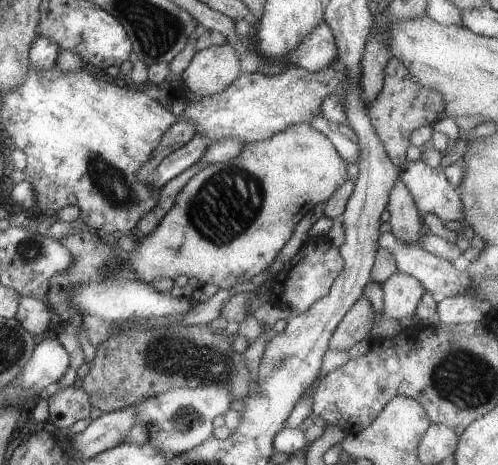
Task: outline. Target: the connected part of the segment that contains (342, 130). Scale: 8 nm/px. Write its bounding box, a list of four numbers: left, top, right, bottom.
[308,112,360,165]

